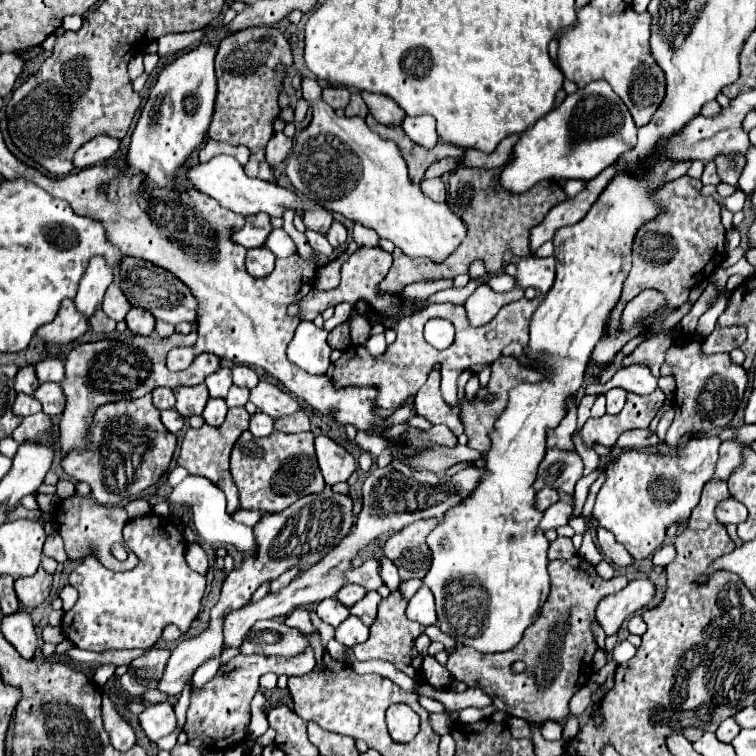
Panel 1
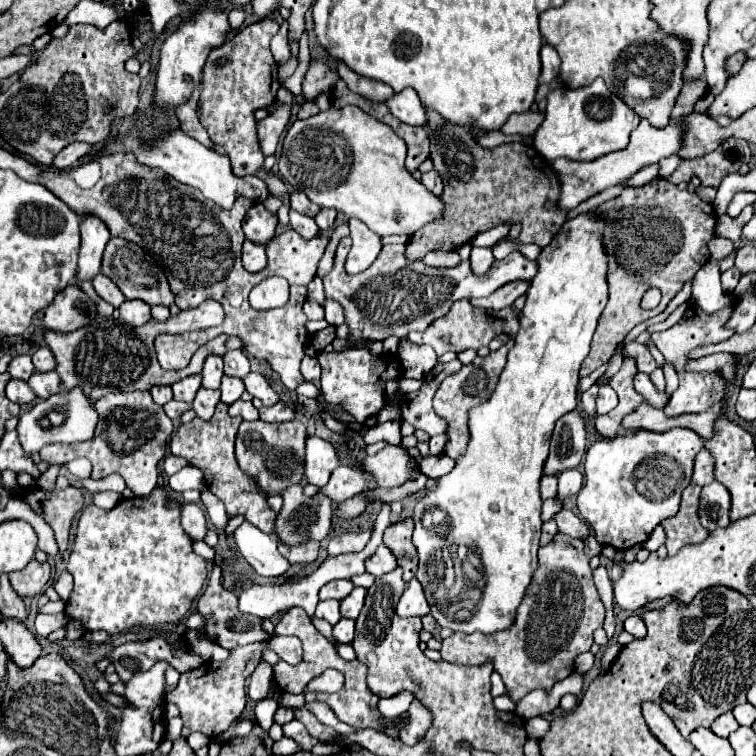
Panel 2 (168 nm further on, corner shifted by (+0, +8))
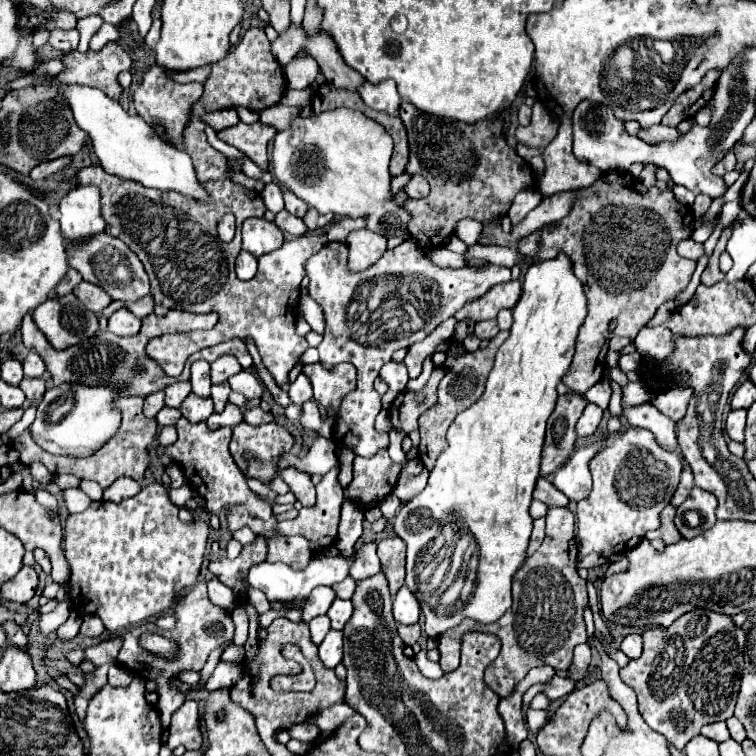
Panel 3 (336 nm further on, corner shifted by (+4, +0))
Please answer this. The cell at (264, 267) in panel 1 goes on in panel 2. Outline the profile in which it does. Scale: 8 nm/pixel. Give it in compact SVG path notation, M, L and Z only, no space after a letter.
M246 240L244 250L242 250L242 264L248 272L264 270L266 268L266 246Z

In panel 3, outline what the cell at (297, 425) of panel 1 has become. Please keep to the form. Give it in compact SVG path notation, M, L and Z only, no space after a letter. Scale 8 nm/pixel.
M244 402L244 404L240 406L240 410L242 410L242 414L244 414L244 422L248 422L248 424L252 424L252 426L266 424L266 422L272 422L272 420L274 420L274 416L268 414L268 412L264 412L262 408L250 408L248 402Z

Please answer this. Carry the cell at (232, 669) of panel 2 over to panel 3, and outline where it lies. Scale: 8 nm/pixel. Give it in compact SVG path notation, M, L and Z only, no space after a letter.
M186 700L172 716L168 746L174 750L176 746L186 746L188 750L198 750L202 746L202 732L198 728L200 708L194 700Z

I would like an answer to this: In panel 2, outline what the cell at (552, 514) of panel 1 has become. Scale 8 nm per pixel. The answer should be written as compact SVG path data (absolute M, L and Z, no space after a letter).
M564 470L558 474L558 500L564 502L568 496L574 496L580 492L584 482L584 476L580 470Z

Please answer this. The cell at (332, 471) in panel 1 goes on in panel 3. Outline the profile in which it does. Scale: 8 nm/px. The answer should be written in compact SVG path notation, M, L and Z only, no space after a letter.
M288 468L288 470L280 472L280 478L288 484L290 492L296 496L296 500L302 506L316 504L316 490L314 490L314 484L312 484L312 480L310 480L308 474L298 472L294 468Z

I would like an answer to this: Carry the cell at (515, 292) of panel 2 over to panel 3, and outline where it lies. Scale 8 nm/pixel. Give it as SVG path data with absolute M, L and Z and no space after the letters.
M510 280L508 284L496 284L496 288L490 288L480 300L468 302L454 317L456 320L472 318L474 322L496 318L502 308L512 308L518 302L520 292L522 284L518 280Z

